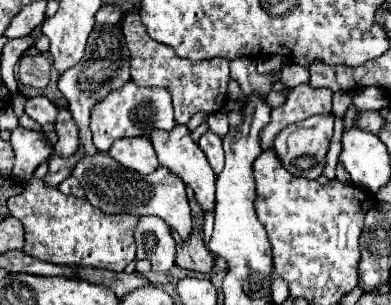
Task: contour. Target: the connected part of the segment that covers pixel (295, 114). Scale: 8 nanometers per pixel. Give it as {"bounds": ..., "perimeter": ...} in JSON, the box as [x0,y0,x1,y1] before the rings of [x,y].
{"bounds":[260,85,332,151],"perimeter":[[[298,85],[290,91],[284,105],[276,107],[272,111],[272,119],[268,127],[264,127],[264,135],[260,137],[260,143],[264,151],[268,151],[276,139],[276,135],[292,125],[300,123],[312,115],[318,113],[330,113],[332,111],[332,91],[328,89],[314,89],[310,85]]]}

